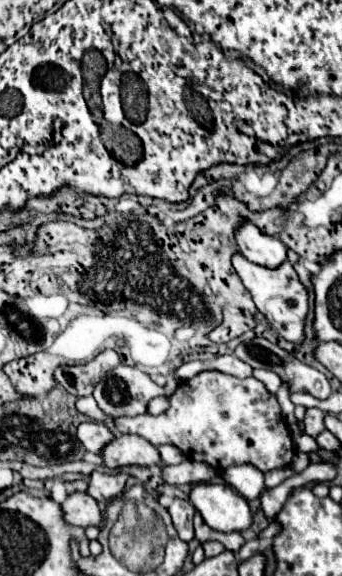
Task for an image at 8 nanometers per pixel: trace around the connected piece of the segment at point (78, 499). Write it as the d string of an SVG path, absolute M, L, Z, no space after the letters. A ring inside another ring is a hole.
M73 493L67 497L67 501L61 505L63 517L71 525L79 527L99 527L103 523L103 513L95 499L91 499L87 493Z

